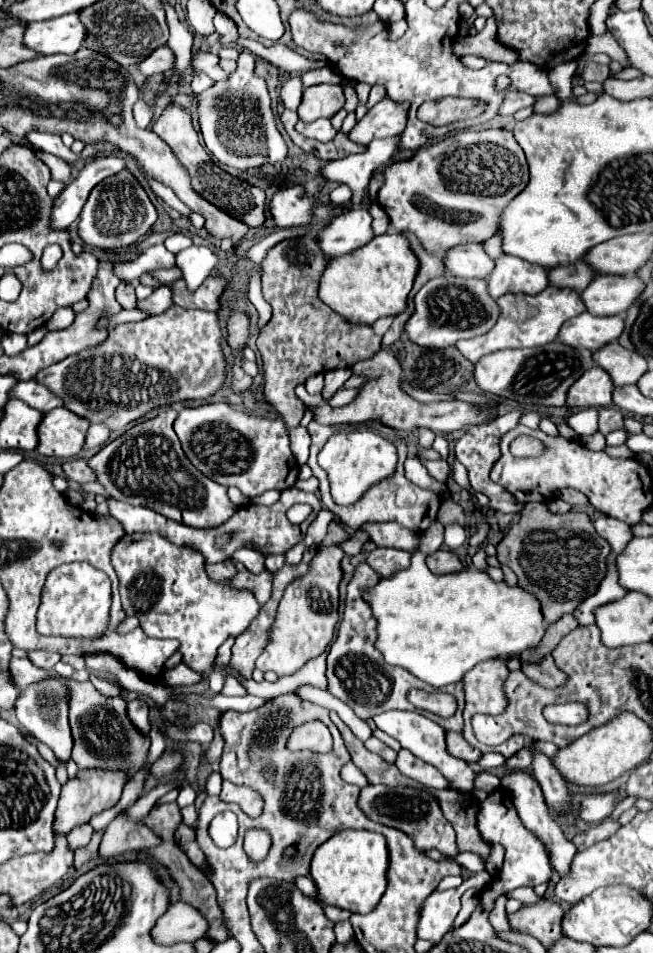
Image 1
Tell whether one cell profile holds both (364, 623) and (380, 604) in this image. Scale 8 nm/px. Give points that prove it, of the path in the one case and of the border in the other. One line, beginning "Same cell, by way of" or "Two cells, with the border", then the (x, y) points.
Two cells, with the border (382, 578), (375, 586), (362, 590), (362, 598), (368, 605), (368, 608), (371, 608), (376, 621), (374, 650), (379, 651), (388, 664), (398, 667)

